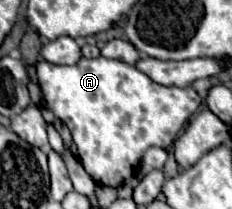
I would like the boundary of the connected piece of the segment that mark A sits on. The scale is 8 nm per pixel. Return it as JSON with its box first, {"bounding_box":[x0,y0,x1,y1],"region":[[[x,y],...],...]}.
{"bounding_box":[38,58,200,188],"region":[[[80,58],[74,66],[58,66],[46,60],[38,60],[38,84],[44,96],[44,106],[54,112],[72,132],[74,144],[78,146],[78,158],[92,180],[100,186],[118,188],[124,180],[134,176],[134,168],[142,160],[142,154],[150,146],[168,148],[184,124],[194,116],[200,108],[200,96],[194,88],[176,88],[176,86],[160,86],[152,82],[146,74],[136,70],[130,64],[108,60],[108,58]]]}

